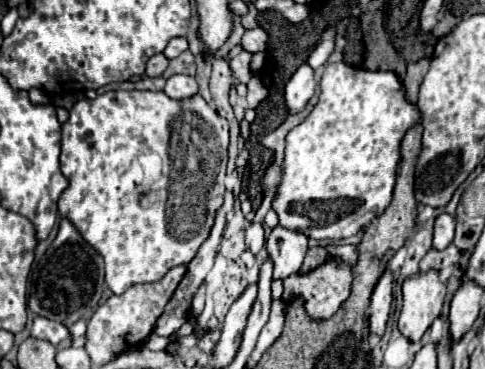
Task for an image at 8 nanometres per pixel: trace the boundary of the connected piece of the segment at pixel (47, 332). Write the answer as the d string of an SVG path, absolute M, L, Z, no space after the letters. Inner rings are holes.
M36 316L36 318L34 318L30 332L32 332L34 338L48 340L48 342L52 342L54 346L58 346L58 344L62 344L64 340L70 338L70 332L68 332L68 328L66 328L64 324L58 324L58 322L48 320L48 318L44 318L44 316Z

